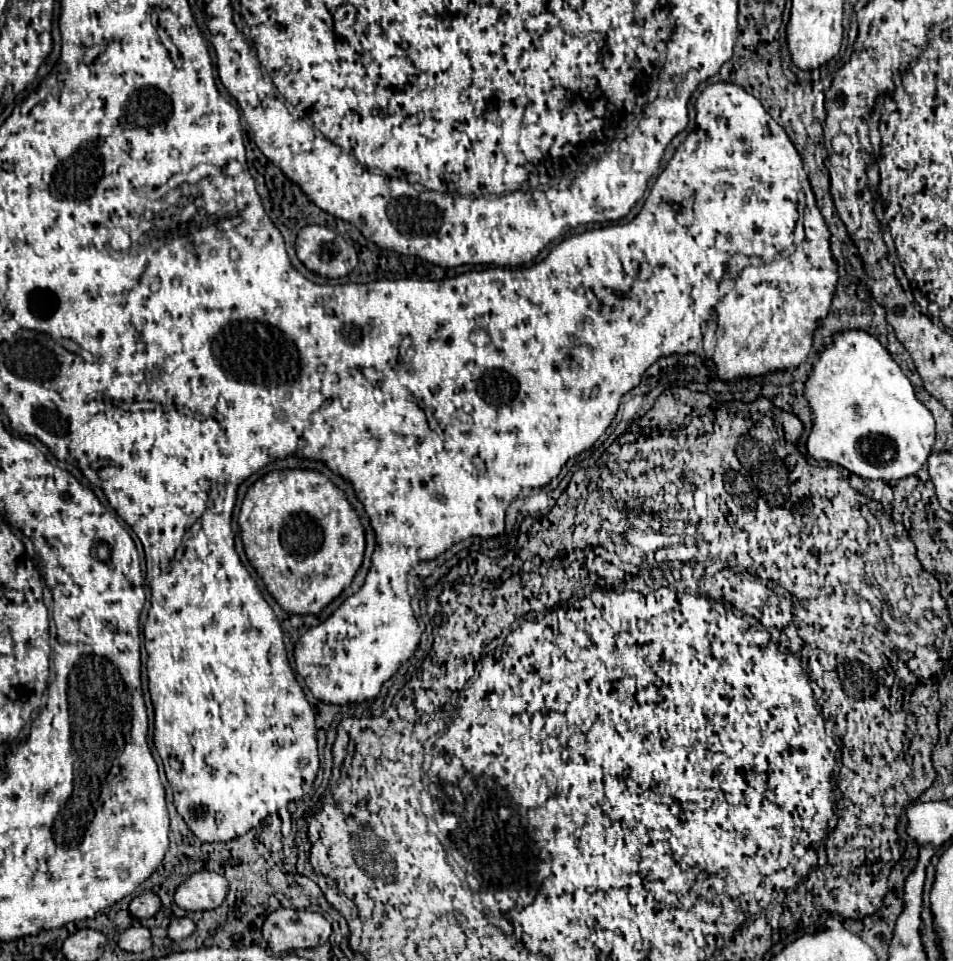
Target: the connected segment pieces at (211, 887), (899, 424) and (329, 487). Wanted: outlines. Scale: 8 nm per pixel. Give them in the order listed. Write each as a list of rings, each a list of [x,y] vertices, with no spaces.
[[[195,872],[177,890],[175,902],[185,910],[213,910],[221,906],[229,892],[229,882],[217,872]]]
[[[863,330],[833,334],[831,346],[819,352],[803,390],[813,414],[807,452],[869,480],[899,480],[915,474],[935,444],[935,420],[915,398],[909,378],[891,354]]]
[[[273,470],[259,478],[247,490],[241,504],[239,528],[249,562],[263,578],[267,590],[279,602],[279,606],[291,614],[319,614],[351,584],[363,562],[365,530],[359,516],[349,504],[347,494],[319,470]]]

